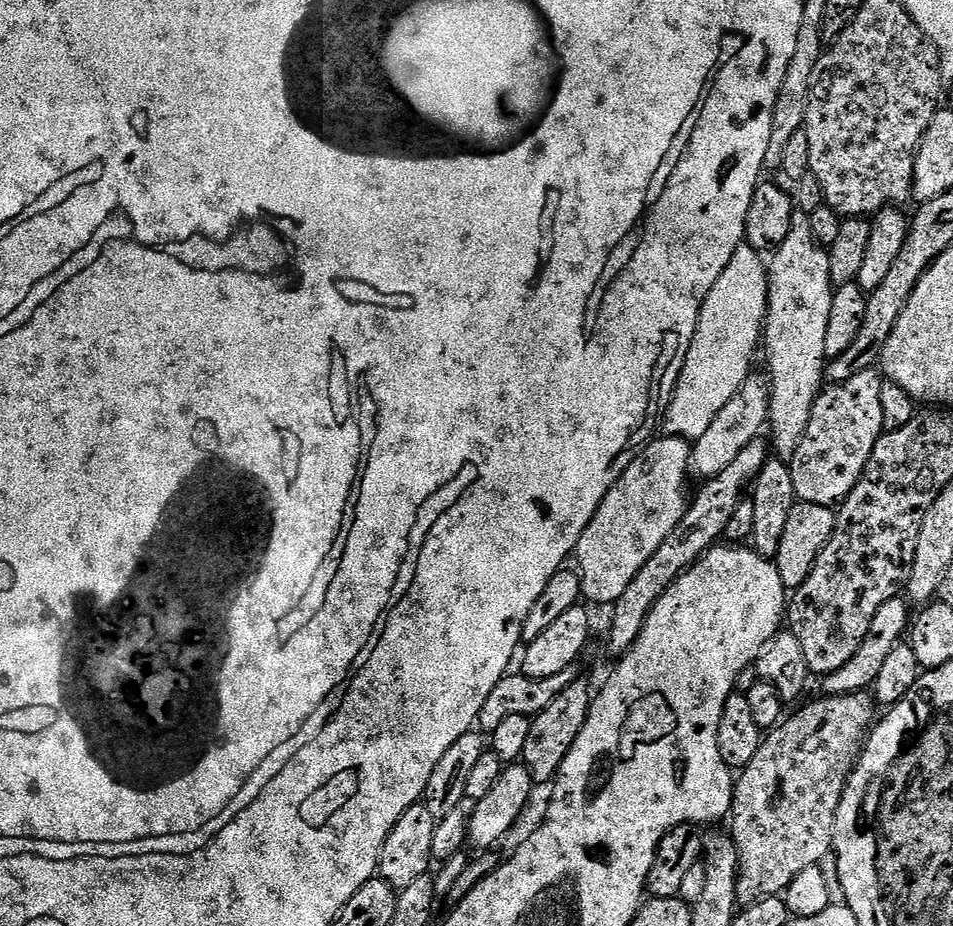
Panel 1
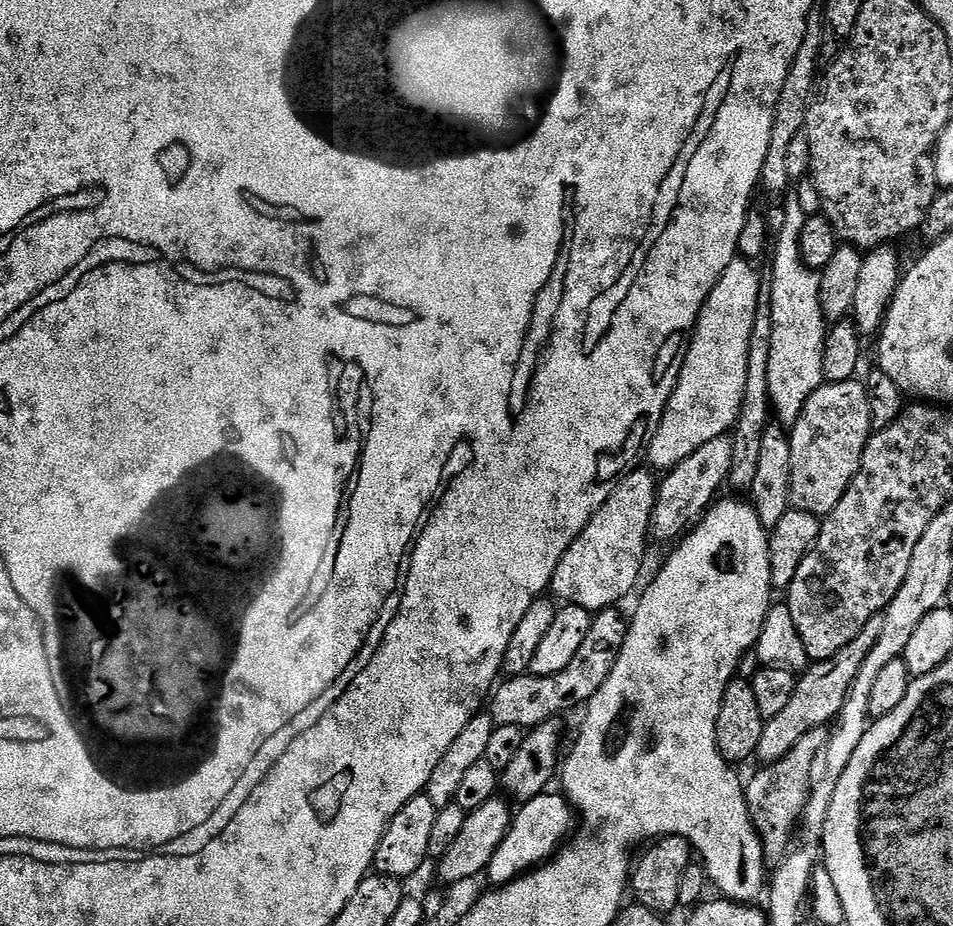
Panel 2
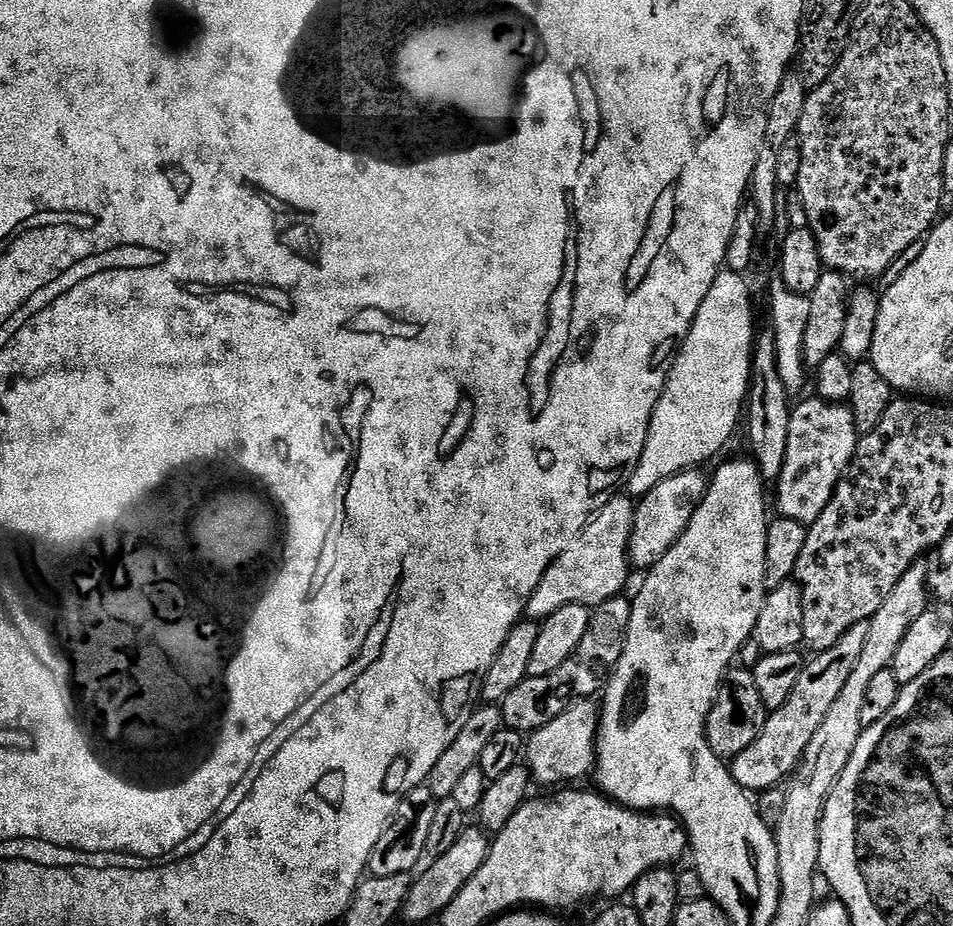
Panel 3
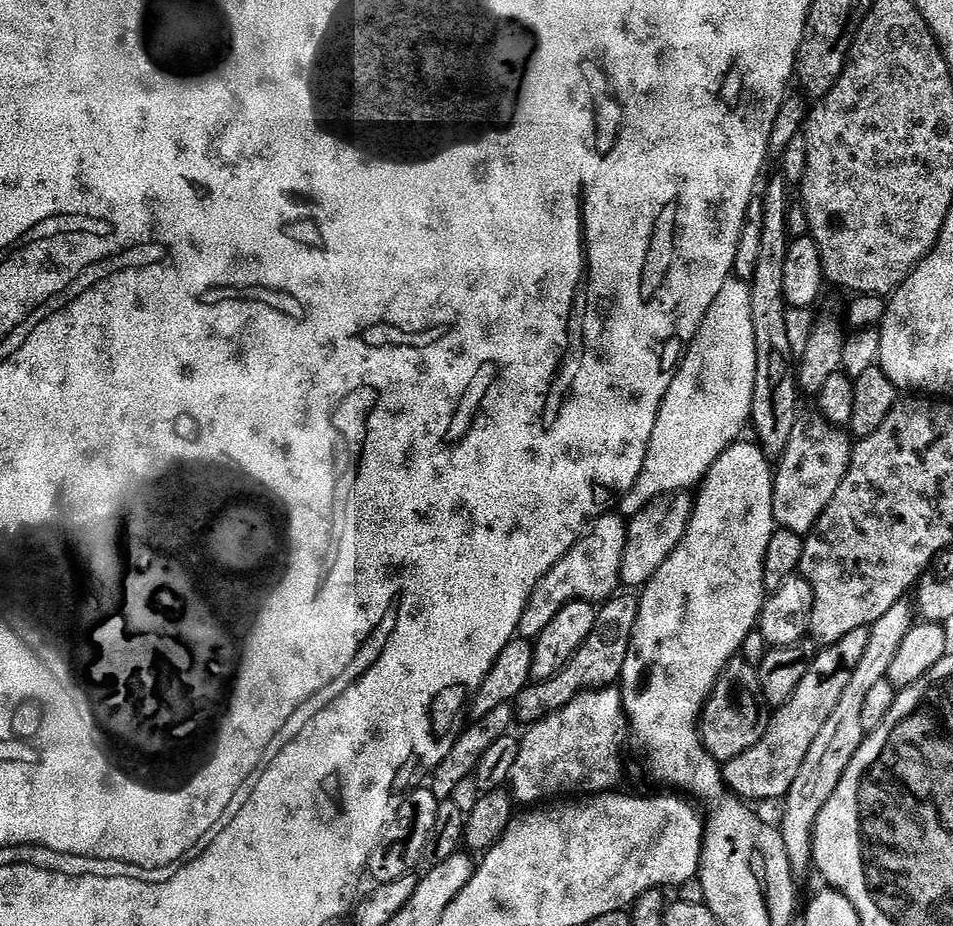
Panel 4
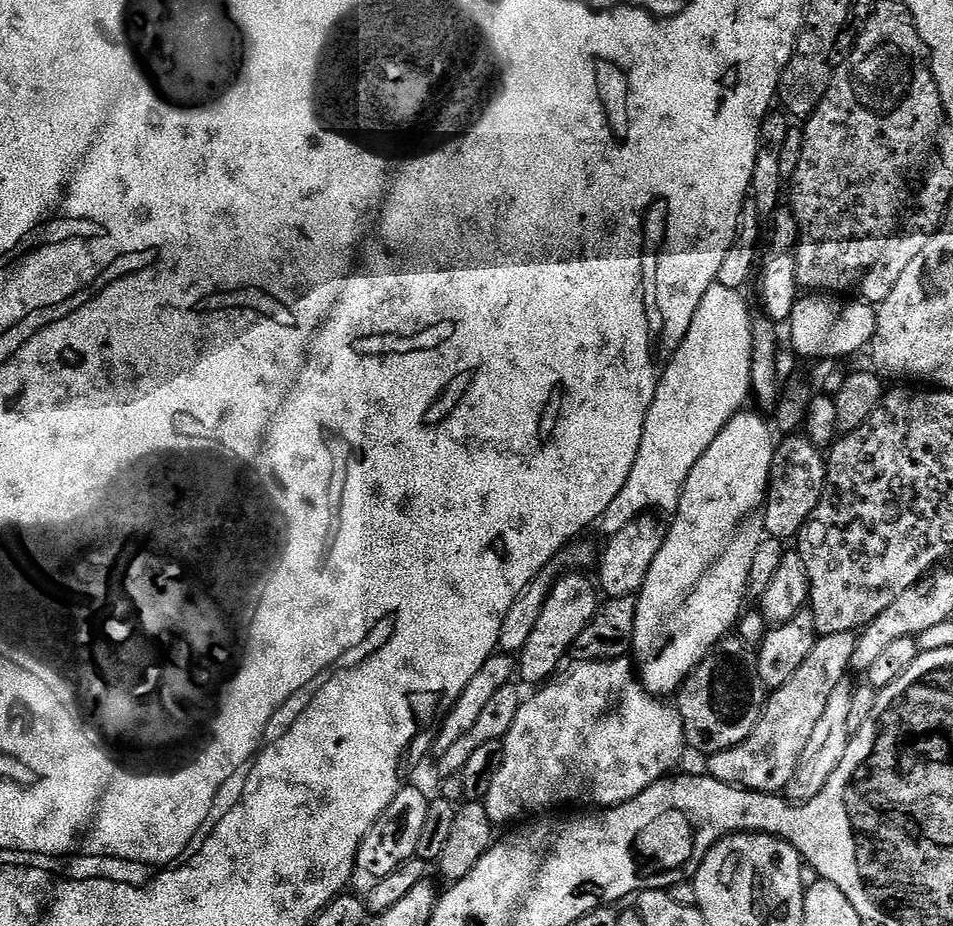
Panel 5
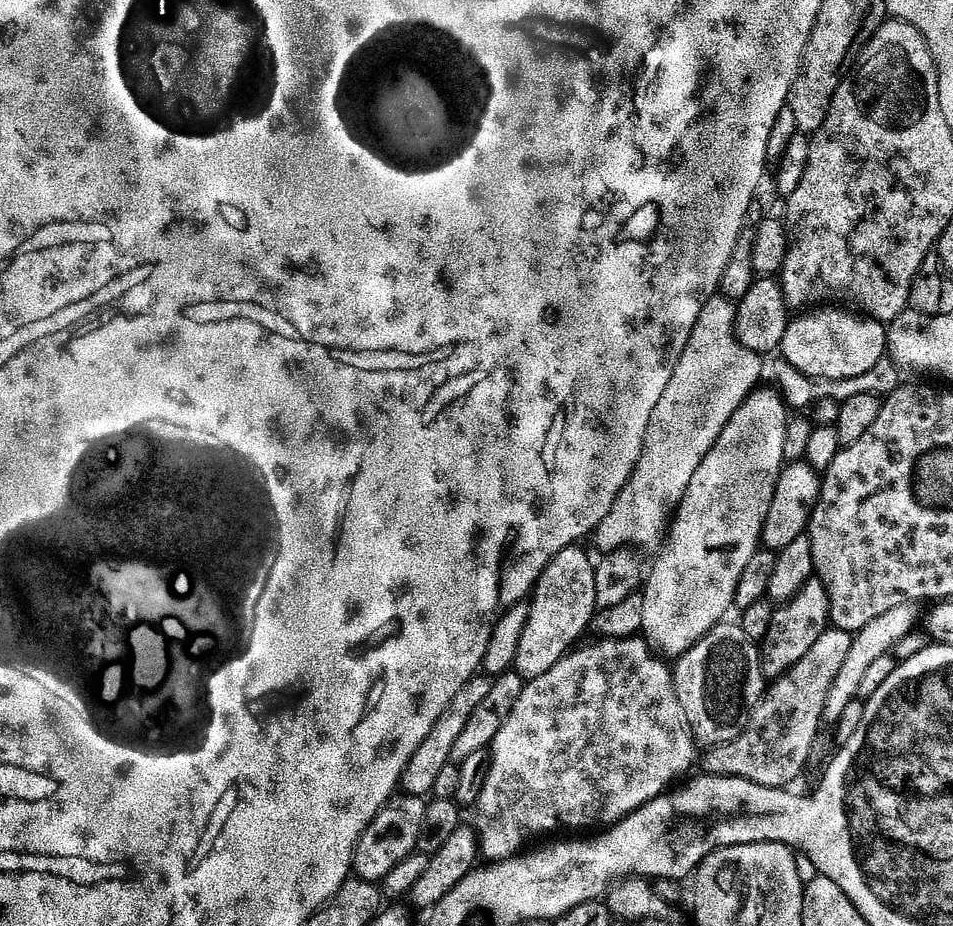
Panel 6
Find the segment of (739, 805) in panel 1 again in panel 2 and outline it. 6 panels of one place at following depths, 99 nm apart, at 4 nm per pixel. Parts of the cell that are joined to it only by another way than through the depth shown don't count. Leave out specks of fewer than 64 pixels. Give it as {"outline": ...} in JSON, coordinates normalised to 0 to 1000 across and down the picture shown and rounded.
{"outline":[[[864,785],[852,786],[846,794],[839,796],[829,810],[829,814],[801,830],[803,834],[797,842],[797,860],[802,865],[797,868],[797,877],[795,875],[789,877],[789,891],[797,902],[802,923],[807,930],[817,930],[829,919],[829,913],[833,907],[832,900],[836,897],[844,879],[844,871],[848,869],[850,839],[868,802],[869,790]]]}

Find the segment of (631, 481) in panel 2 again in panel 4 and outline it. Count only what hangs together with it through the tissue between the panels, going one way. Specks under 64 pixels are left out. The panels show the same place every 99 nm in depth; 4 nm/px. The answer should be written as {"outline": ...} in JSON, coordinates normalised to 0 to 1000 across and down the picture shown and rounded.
{"outline":[[[650,556],[626,557],[620,569],[610,579],[609,584],[568,624],[565,633],[558,638],[558,645],[554,648],[552,659],[546,668],[545,690],[561,692],[562,688],[569,685],[569,680],[573,680],[581,663],[586,663],[586,659],[590,659],[592,652],[612,645],[613,638],[624,626],[638,626],[641,622],[642,625],[650,623],[658,576],[656,563]]]}

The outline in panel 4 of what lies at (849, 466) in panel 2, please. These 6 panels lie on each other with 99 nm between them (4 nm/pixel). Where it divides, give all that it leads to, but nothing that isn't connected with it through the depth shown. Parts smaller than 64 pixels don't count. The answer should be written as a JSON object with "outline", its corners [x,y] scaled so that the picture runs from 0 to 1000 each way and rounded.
{"outline":[[[869,464],[873,467],[866,471],[851,471],[839,465],[832,465],[827,472],[825,483],[817,489],[818,498],[812,501],[810,557],[822,573],[848,577],[855,570],[860,556],[875,538],[884,516],[890,511],[892,492],[881,485],[886,475],[877,468],[880,465]]]}

